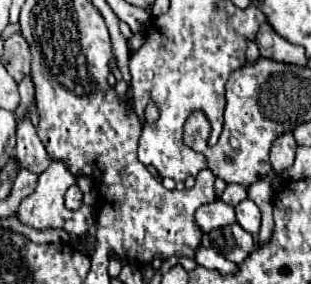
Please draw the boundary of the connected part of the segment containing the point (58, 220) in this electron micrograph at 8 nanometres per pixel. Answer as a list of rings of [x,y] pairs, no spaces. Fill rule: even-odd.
[[[52,160],[50,166],[40,174],[38,178],[38,186],[36,190],[26,198],[22,200],[20,208],[18,208],[18,220],[22,224],[28,224],[28,226],[34,226],[38,230],[44,230],[44,228],[64,228],[72,240],[78,240],[82,242],[86,238],[86,232],[90,228],[88,220],[90,216],[86,212],[72,212],[72,210],[66,210],[64,206],[64,194],[66,190],[76,184],[76,178],[74,174],[70,172],[68,164],[64,160]]]

